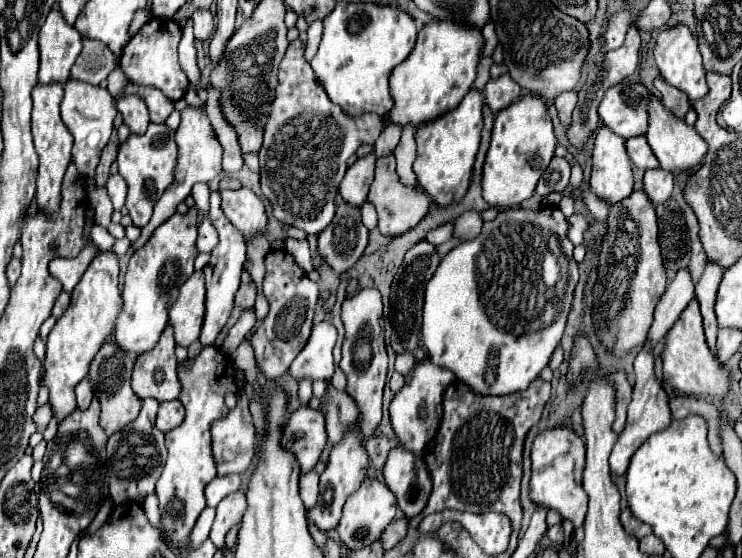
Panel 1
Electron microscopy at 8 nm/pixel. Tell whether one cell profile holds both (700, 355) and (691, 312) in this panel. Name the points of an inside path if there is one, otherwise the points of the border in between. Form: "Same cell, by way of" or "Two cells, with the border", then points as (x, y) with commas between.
Same cell, by way of (697, 334)

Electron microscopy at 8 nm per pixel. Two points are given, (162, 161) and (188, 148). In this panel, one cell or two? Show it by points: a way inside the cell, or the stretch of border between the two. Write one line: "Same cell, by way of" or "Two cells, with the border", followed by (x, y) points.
Two cells, with the border (142, 228), (151, 220), (155, 203), (161, 199), (163, 193), (173, 184), (178, 161), (178, 147), (175, 139), (176, 130)

